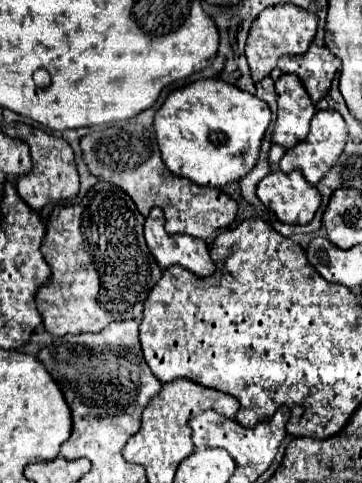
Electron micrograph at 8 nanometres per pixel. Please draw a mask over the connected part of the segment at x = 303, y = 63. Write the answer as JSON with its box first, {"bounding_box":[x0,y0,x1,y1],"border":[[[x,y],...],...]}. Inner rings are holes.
{"bounding_box":[278,43,340,103],"border":[[[312,43],[304,55],[286,55],[278,61],[284,73],[296,73],[304,83],[308,95],[318,103],[330,89],[334,73],[340,67],[340,59],[326,47]]]}

